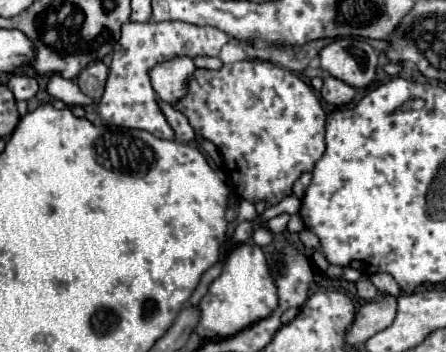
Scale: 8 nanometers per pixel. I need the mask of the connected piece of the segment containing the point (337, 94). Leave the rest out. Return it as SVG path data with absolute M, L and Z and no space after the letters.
M328 75L328 77L324 77L324 87L322 87L320 93L322 93L324 101L340 107L340 105L346 105L346 103L350 103L354 99L356 89L350 87L348 83L344 83L344 81Z

